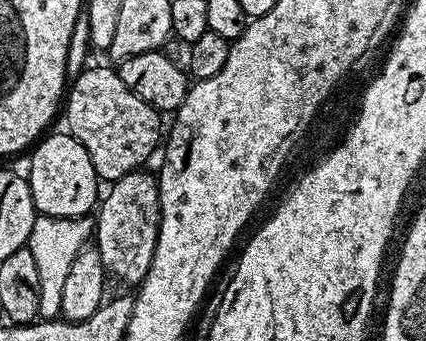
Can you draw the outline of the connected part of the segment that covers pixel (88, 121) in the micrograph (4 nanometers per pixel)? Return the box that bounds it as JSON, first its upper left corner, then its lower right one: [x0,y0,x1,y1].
[67,67,162,181]

